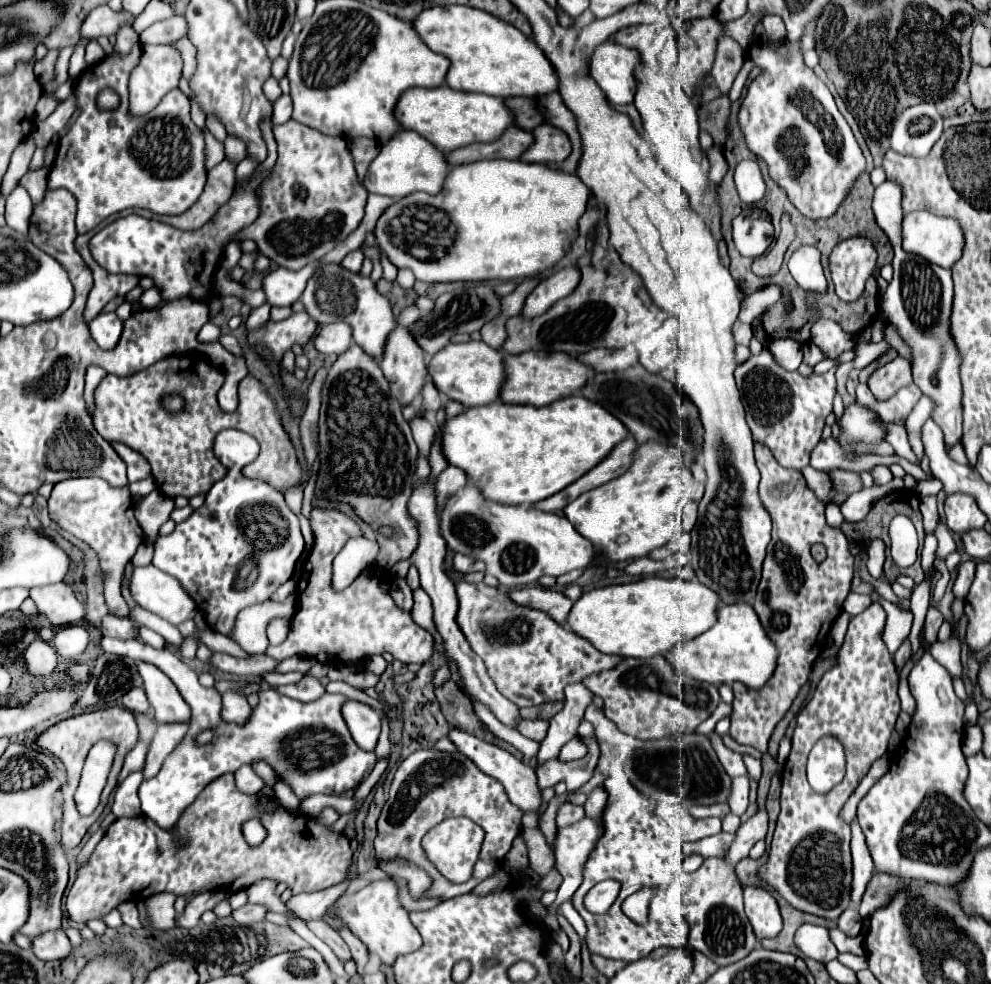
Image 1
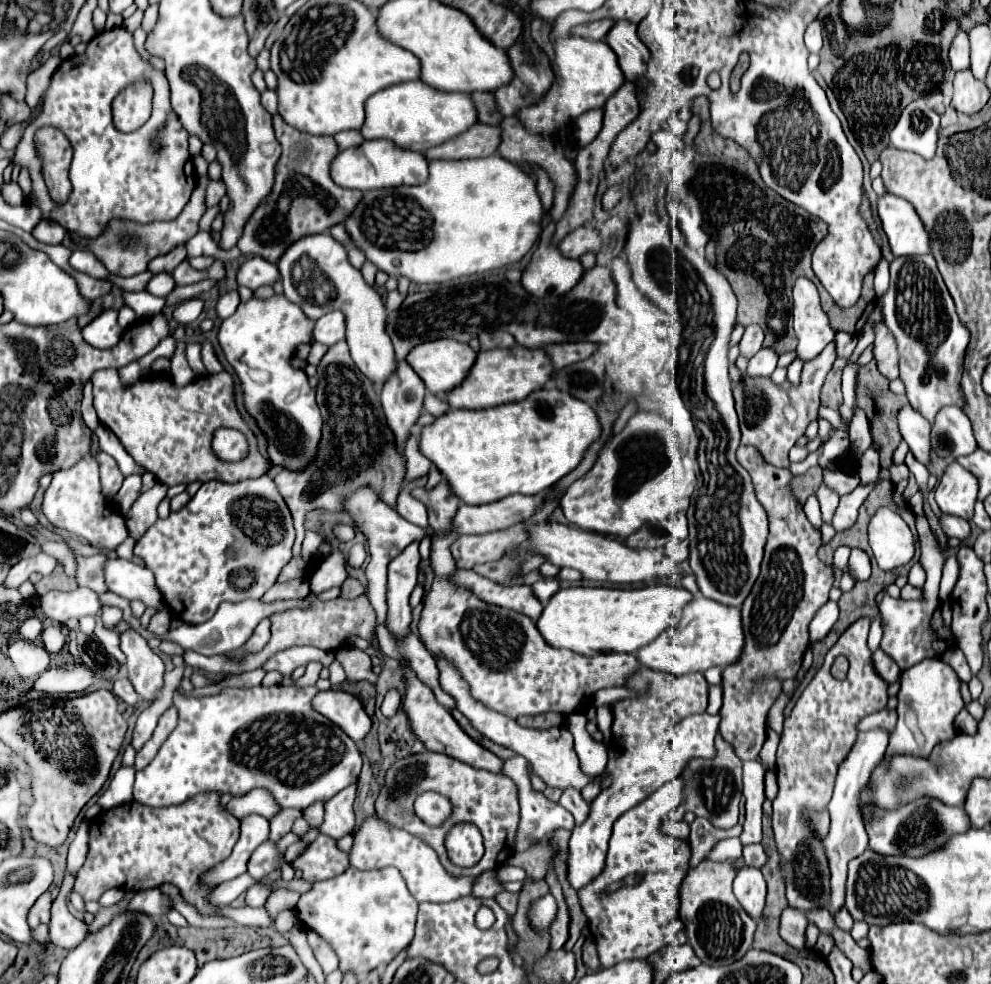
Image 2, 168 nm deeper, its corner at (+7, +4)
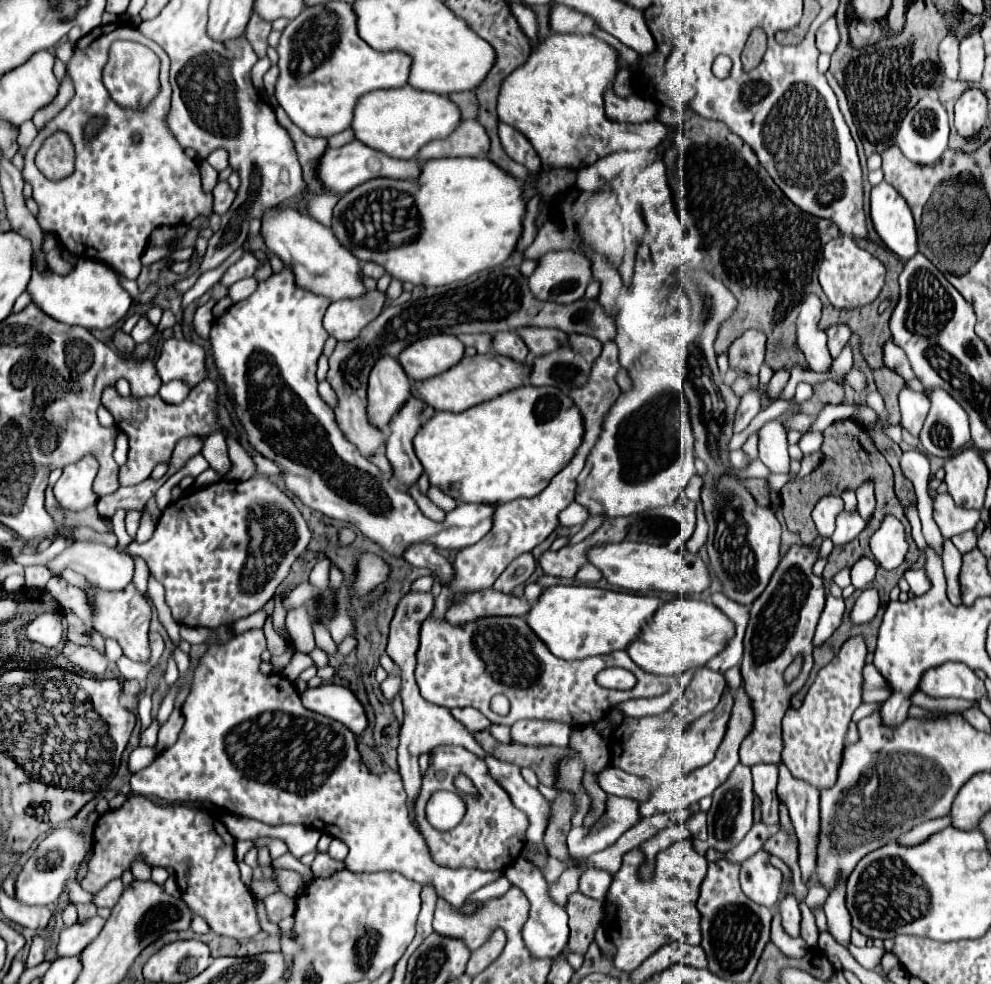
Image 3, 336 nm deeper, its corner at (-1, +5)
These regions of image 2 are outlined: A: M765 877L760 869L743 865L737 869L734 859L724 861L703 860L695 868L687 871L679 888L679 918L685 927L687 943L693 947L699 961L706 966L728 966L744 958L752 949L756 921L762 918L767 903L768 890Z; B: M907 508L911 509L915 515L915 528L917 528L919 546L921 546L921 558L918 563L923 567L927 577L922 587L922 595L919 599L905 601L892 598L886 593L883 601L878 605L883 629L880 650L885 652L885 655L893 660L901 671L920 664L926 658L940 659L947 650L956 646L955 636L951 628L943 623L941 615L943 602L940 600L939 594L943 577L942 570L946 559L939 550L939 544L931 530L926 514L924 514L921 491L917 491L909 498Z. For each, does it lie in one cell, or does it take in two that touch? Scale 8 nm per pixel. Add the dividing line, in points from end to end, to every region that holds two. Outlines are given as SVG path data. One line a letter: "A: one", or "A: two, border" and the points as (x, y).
A: two, border (738, 869), (731, 883), (731, 891), (738, 903), (755, 921)
B: one

